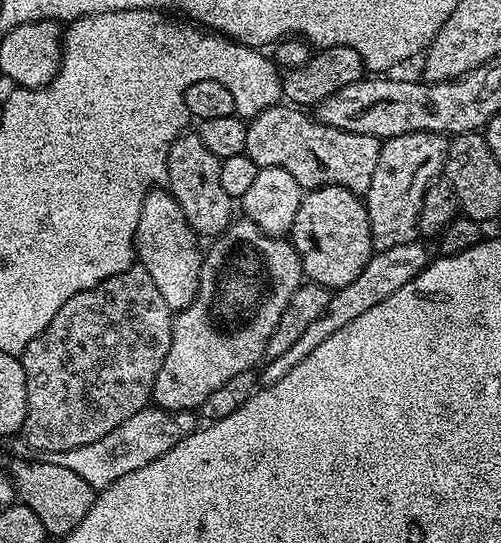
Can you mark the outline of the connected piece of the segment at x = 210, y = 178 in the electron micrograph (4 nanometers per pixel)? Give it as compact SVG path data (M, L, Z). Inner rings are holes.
M182 133L171 145L169 156L167 157L167 190L173 199L183 209L183 217L191 225L191 229L196 231L198 236L216 237L221 235L235 218L235 201L223 189L223 184L219 182L219 169L221 161L203 145L200 134Z

